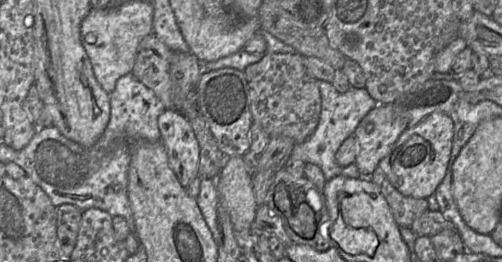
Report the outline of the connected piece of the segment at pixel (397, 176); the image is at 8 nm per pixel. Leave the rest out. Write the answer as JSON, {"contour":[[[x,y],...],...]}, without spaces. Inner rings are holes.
{"contour":[[[433,112],[401,133],[390,152],[379,162],[378,168],[404,196],[427,199],[435,193],[446,174],[453,132],[451,117],[442,112]]]}

